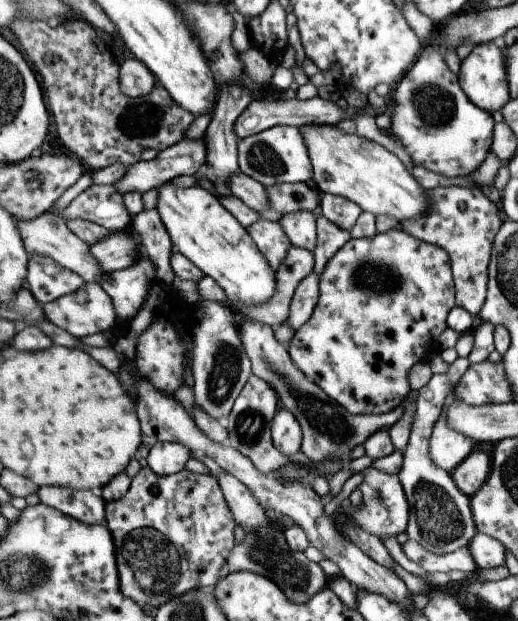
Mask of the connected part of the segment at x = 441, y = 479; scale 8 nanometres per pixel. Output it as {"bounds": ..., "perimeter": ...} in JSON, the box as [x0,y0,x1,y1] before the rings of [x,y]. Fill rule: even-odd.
{"bounds":[396,358,476,555],"perimeter":[[[457,358],[445,373],[432,374],[427,384],[416,391],[415,414],[408,442],[402,451],[403,464],[396,474],[408,507],[408,520],[404,531],[407,539],[417,542],[423,550],[431,554],[441,555],[466,547],[476,534],[468,497],[457,489],[450,474],[437,468],[427,454],[428,439],[433,426],[444,410],[455,384],[469,366],[467,358]]]}

